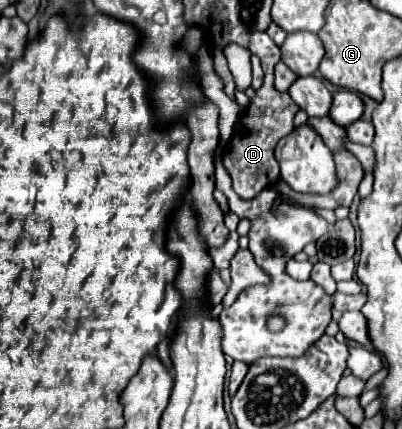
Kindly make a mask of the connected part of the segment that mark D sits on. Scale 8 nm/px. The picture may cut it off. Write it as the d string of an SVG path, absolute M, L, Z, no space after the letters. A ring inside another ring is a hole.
M252 32L250 36L250 52L254 52L262 60L264 70L264 84L256 90L254 98L250 98L248 108L240 114L236 126L234 126L234 142L228 142L224 148L224 166L228 168L234 190L240 198L252 200L258 196L264 188L270 188L278 182L278 162L274 158L274 146L280 138L288 136L294 130L294 116L300 110L290 94L278 92L274 88L274 66L280 62L280 48L274 44L274 40L266 32Z

